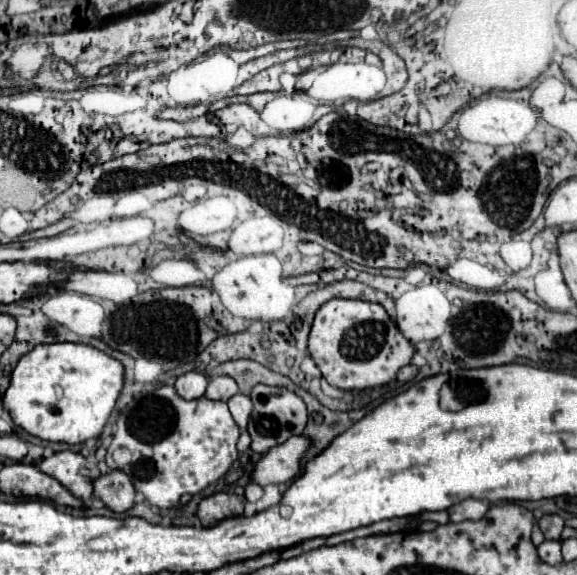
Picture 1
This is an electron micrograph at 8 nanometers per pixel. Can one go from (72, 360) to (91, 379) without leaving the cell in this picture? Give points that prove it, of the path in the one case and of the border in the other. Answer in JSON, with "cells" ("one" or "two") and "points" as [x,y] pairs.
{"cells":"one","points":[[95,375]]}

